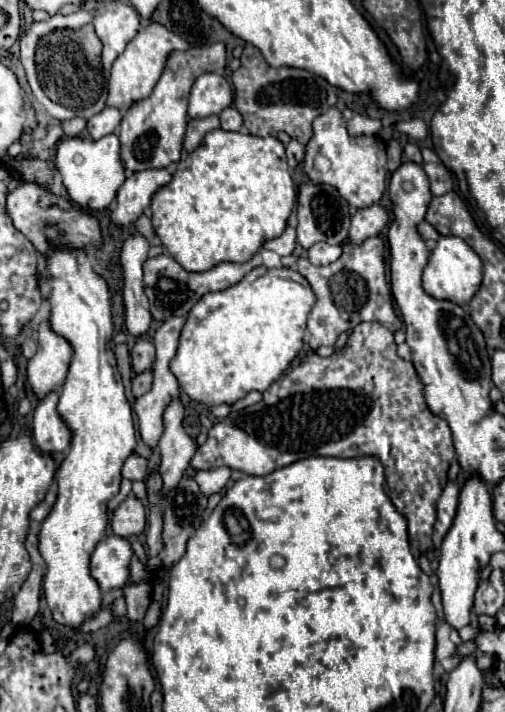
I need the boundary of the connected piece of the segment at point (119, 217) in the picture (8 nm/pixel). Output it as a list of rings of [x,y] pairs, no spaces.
[[[167,168],[129,174],[117,192],[117,206],[111,212],[111,220],[119,226],[133,224],[149,206],[151,196],[169,180],[171,174],[167,172]]]

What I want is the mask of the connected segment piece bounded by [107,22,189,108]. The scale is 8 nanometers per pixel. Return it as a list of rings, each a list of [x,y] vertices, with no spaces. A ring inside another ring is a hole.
[[[149,22],[145,28],[141,28],[137,32],[137,36],[123,50],[123,54],[119,54],[119,58],[113,62],[111,76],[109,76],[107,104],[115,106],[115,108],[127,108],[127,106],[131,106],[131,102],[147,98],[147,94],[151,94],[151,90],[155,88],[155,82],[159,80],[159,76],[165,68],[169,52],[187,49],[189,49],[189,42],[183,40],[181,35],[167,30],[159,22]]]

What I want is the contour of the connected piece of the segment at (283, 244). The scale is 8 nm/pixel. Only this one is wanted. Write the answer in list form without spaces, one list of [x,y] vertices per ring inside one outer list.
[[[287,226],[281,236],[277,236],[277,238],[273,238],[273,240],[265,242],[263,248],[265,248],[265,250],[273,250],[273,252],[277,252],[279,256],[289,256],[289,254],[295,250],[295,244],[297,244],[295,228]]]

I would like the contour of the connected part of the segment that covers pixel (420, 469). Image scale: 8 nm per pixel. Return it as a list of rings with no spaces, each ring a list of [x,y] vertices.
[[[361,322],[349,336],[345,354],[333,354],[329,358],[321,358],[317,354],[309,356],[297,368],[289,370],[283,380],[279,378],[275,384],[271,384],[259,404],[231,412],[209,430],[209,436],[217,440],[219,456],[227,468],[253,476],[267,476],[277,468],[309,456],[357,458],[365,456],[367,450],[371,452],[373,447],[374,456],[387,467],[389,488],[393,488],[399,480],[399,488],[395,490],[395,504],[399,504],[399,512],[409,520],[407,524],[413,550],[419,554],[433,550],[431,534],[435,524],[435,504],[447,482],[447,470],[455,458],[451,430],[445,420],[427,408],[423,386],[415,374],[413,364],[397,356],[393,332],[389,332],[385,326],[379,326],[379,322]]]

